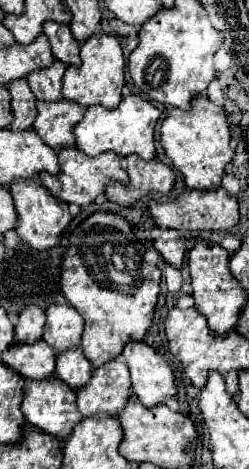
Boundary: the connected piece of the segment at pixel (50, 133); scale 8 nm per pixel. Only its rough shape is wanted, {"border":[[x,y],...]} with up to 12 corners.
{"border":[[37,103],[33,129],[55,151],[75,147],[77,103]]}

